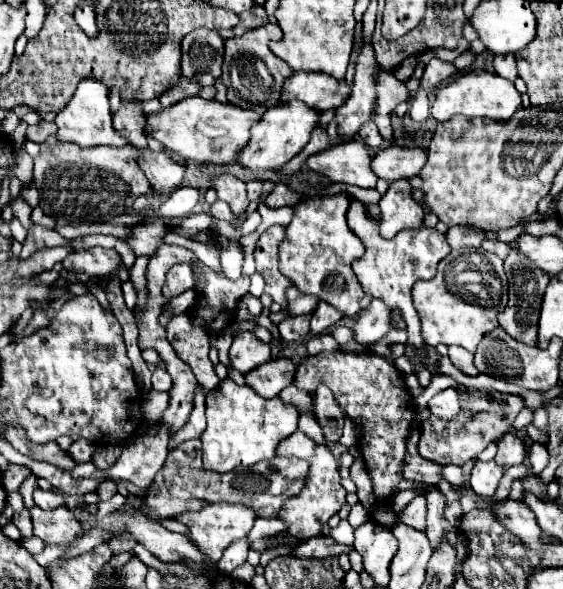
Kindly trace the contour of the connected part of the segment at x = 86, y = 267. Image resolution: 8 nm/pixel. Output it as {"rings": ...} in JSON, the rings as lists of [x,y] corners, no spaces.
{"rings":[[[92,247],[84,251],[72,251],[64,261],[62,267],[66,271],[82,271],[90,277],[108,277],[122,265],[122,257],[114,249]]]}

